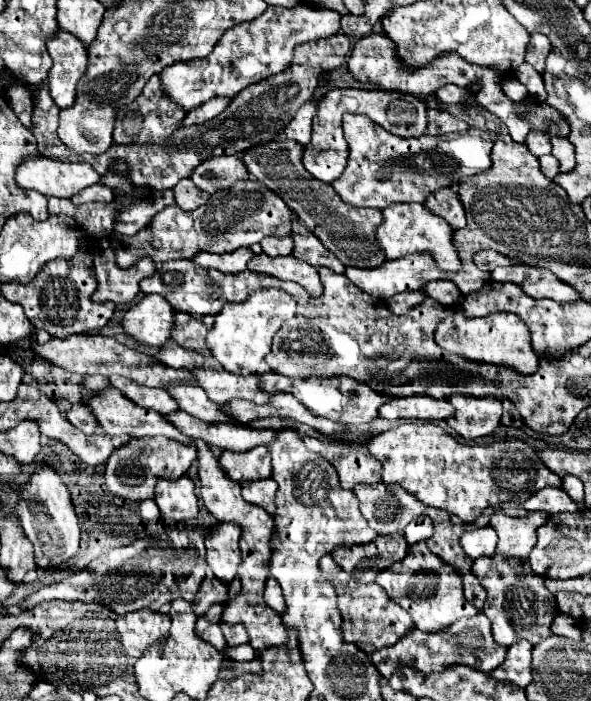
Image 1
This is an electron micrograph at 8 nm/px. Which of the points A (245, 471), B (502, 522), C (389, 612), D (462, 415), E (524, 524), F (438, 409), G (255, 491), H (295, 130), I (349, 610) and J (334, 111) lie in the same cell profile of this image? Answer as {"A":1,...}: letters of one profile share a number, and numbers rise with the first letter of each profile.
{"A":1,"B":2,"C":3,"D":4,"E":2,"F":5,"G":6,"H":7,"I":3,"J":8}

